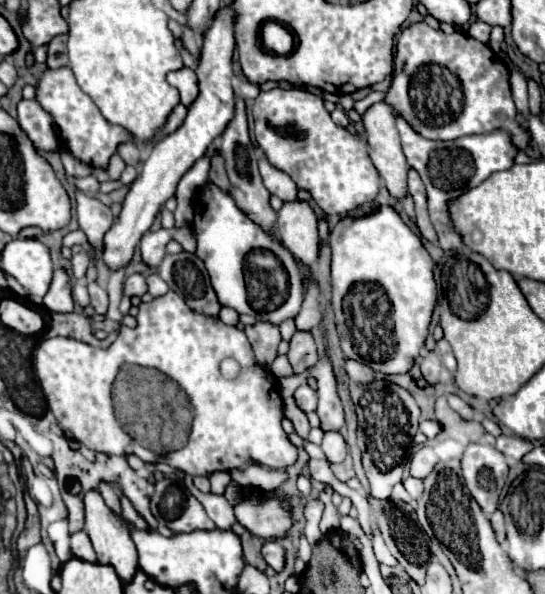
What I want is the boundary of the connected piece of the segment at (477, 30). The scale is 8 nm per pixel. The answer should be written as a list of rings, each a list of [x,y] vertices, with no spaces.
[[[474,21],[472,25],[470,25],[470,29],[468,29],[468,35],[472,35],[474,39],[478,39],[478,41],[482,41],[482,43],[488,43],[488,39],[490,39],[490,31],[492,31],[492,27],[488,25],[488,23],[484,23],[484,21]]]

